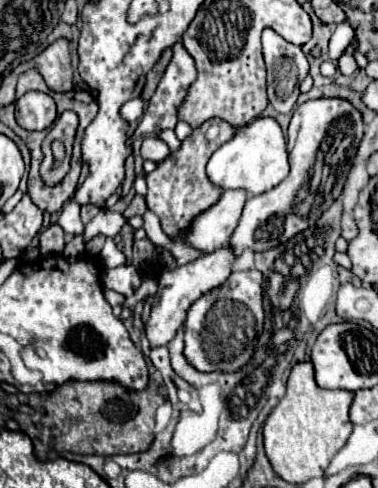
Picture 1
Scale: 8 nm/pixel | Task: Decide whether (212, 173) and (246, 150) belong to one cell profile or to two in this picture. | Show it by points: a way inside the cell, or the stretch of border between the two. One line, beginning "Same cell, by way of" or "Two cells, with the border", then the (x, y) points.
Same cell, by way of (239, 148)

